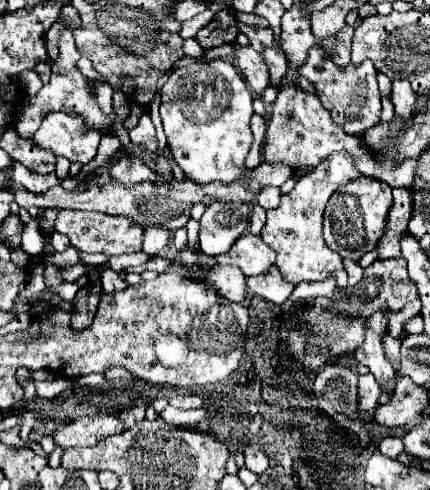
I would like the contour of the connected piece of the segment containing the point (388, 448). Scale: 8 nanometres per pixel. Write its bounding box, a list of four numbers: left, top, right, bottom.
[377,437,403,459]

